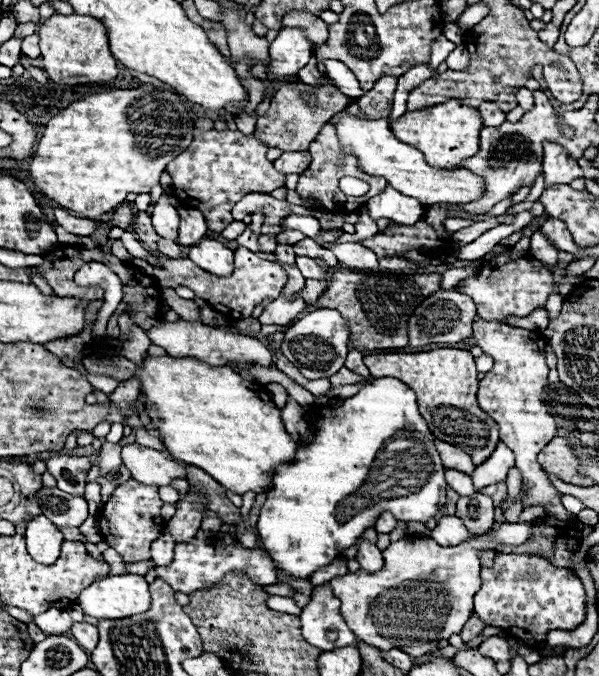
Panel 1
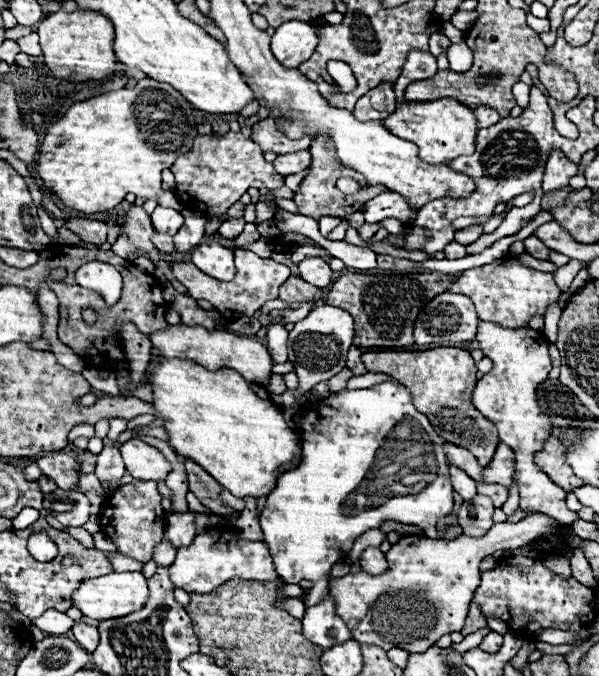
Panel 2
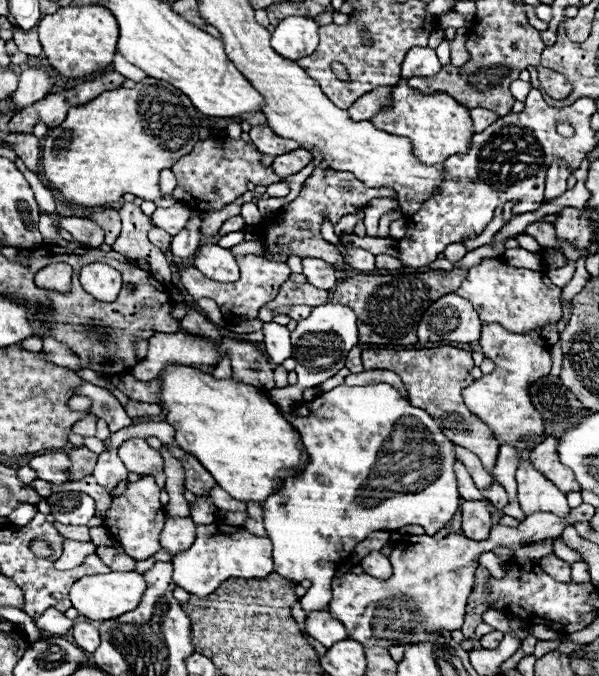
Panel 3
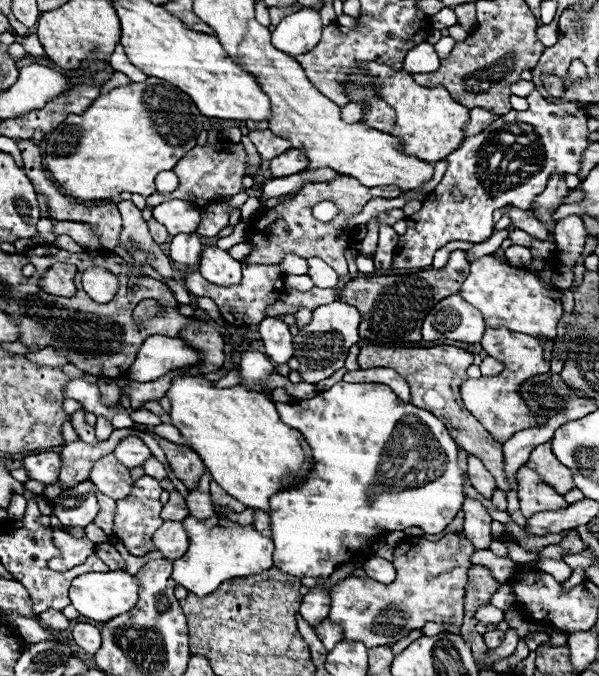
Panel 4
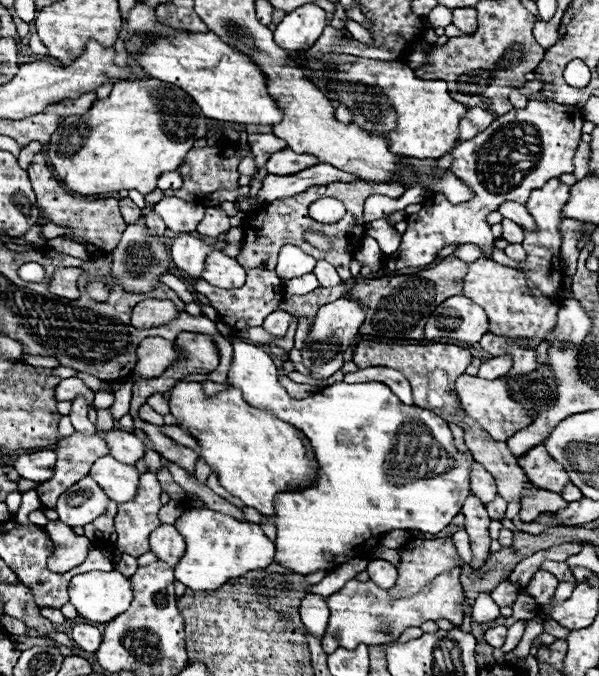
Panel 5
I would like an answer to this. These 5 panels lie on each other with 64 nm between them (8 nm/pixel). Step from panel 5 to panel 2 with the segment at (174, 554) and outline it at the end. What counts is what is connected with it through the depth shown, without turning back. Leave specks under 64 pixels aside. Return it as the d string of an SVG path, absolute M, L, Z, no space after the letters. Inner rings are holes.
M184 512L184 514L170 514L166 518L166 540L174 546L174 548L184 548L188 544L192 544L196 534L194 528L194 512Z

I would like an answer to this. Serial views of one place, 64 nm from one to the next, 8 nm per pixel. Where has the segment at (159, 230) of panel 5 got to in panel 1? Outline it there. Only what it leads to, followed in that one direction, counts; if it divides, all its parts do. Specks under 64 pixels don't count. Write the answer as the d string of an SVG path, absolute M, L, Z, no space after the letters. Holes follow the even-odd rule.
M160 238L158 240L158 252L166 254L170 258L182 258L182 248L178 248L178 244L168 240L168 238Z

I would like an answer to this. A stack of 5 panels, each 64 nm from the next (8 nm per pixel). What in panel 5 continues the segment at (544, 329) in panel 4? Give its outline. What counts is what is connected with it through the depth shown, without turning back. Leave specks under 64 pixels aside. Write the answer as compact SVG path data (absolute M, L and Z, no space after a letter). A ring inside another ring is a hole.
M478 258L468 264L468 274L464 278L464 296L470 296L476 304L480 304L490 322L490 332L496 336L504 336L508 340L528 340L528 348L536 348L546 332L554 328L554 320L558 314L558 302L552 300L542 300L542 296L534 298L526 294L526 278L522 272L518 274L516 270L502 266L494 260L484 260Z

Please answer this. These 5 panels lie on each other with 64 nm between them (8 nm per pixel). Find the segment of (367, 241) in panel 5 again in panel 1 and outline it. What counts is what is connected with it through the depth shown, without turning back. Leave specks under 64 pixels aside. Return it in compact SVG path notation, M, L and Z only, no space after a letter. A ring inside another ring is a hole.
M390 186L384 192L380 192L378 196L370 198L366 202L366 206L368 206L368 214L372 220L388 218L402 226L412 226L422 216L422 206L418 204L418 200L414 200L410 196L402 196L398 190L390 188Z

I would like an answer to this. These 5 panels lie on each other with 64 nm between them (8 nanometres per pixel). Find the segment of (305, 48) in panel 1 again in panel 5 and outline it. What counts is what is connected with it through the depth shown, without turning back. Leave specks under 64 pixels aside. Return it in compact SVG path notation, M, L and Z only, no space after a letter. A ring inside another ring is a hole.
M304 4L284 16L284 20L274 30L274 40L278 46L294 52L298 48L310 48L326 26L326 10L316 4Z

